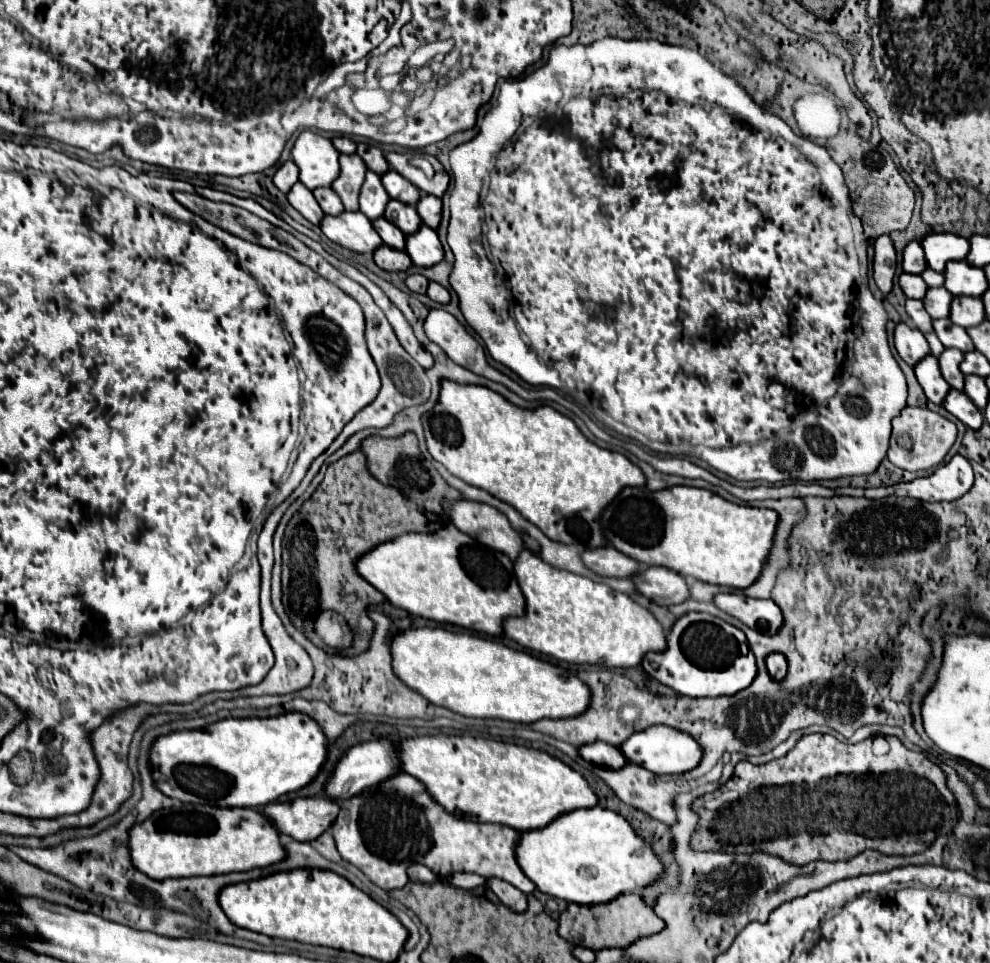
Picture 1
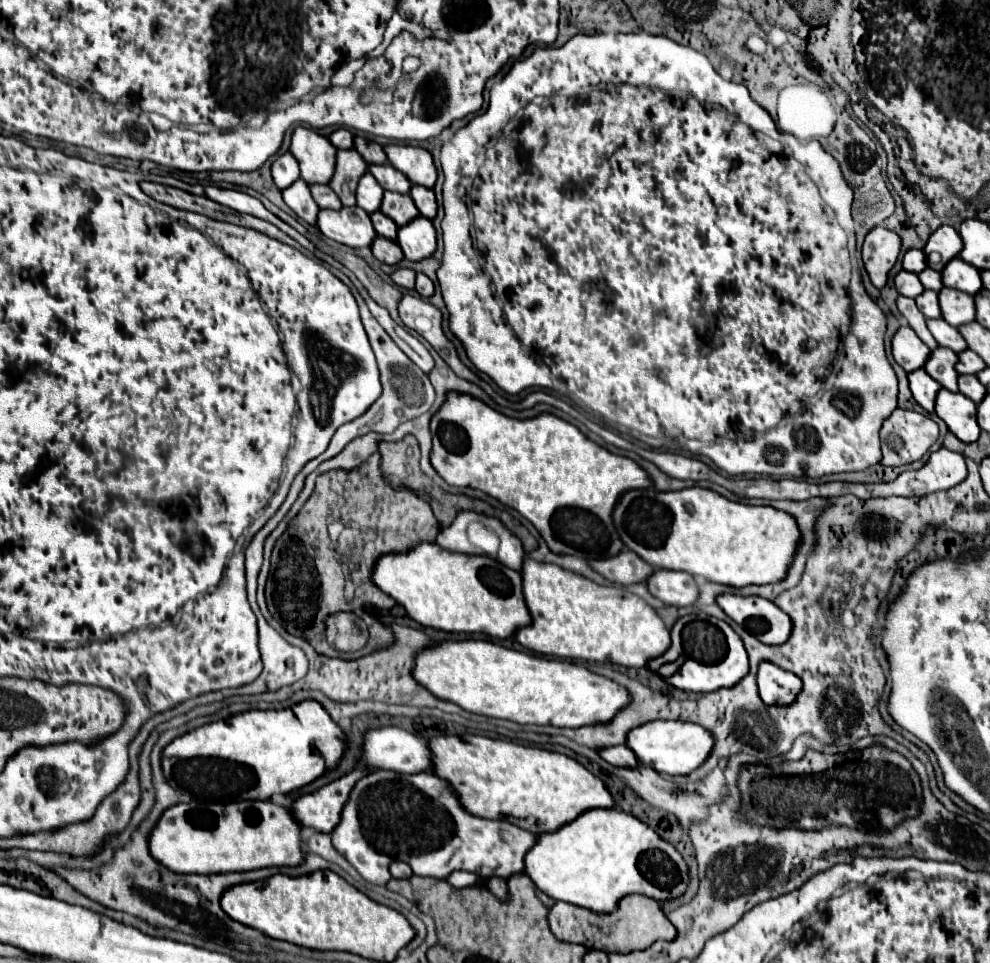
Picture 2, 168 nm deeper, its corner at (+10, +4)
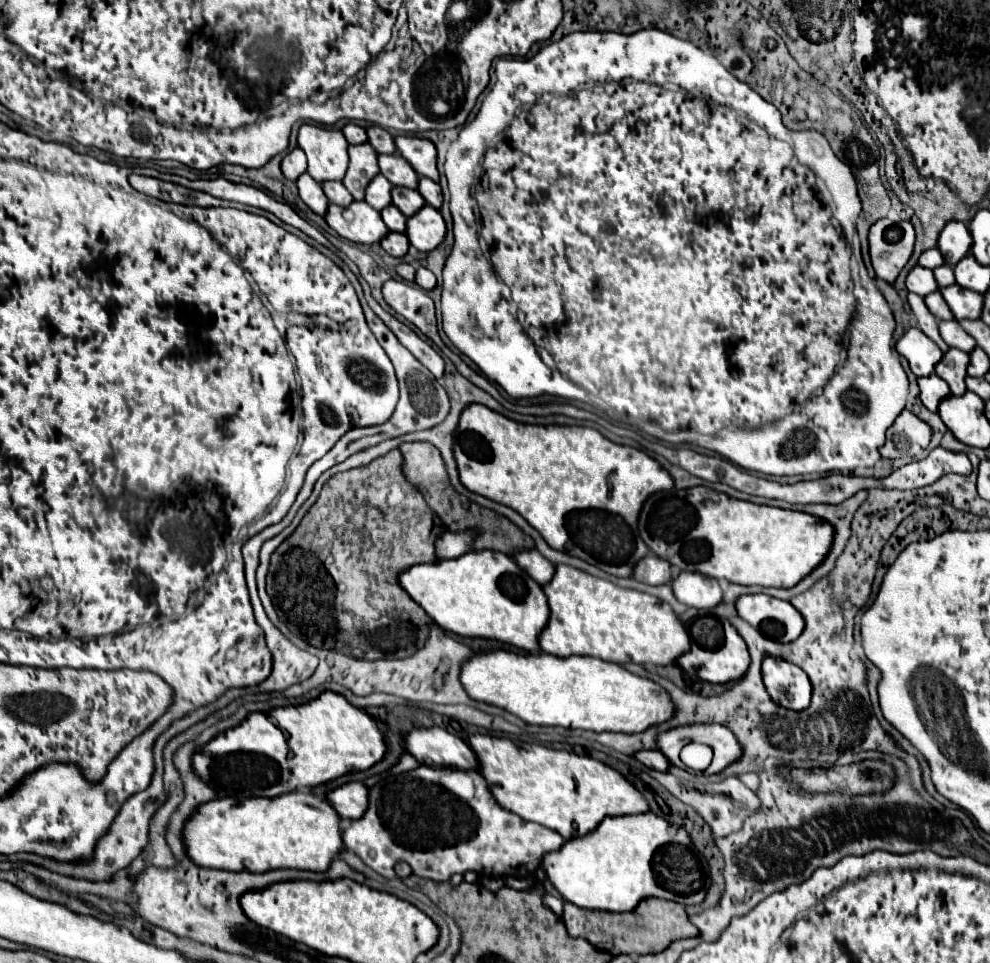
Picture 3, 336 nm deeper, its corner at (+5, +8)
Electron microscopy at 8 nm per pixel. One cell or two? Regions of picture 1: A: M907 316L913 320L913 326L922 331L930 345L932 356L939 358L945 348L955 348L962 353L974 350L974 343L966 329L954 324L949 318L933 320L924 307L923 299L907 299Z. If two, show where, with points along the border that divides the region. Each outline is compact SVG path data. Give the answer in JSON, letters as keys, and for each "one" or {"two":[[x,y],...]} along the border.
{"A":{"two":[[933,320],[932,327],[935,334],[945,347]]}}

